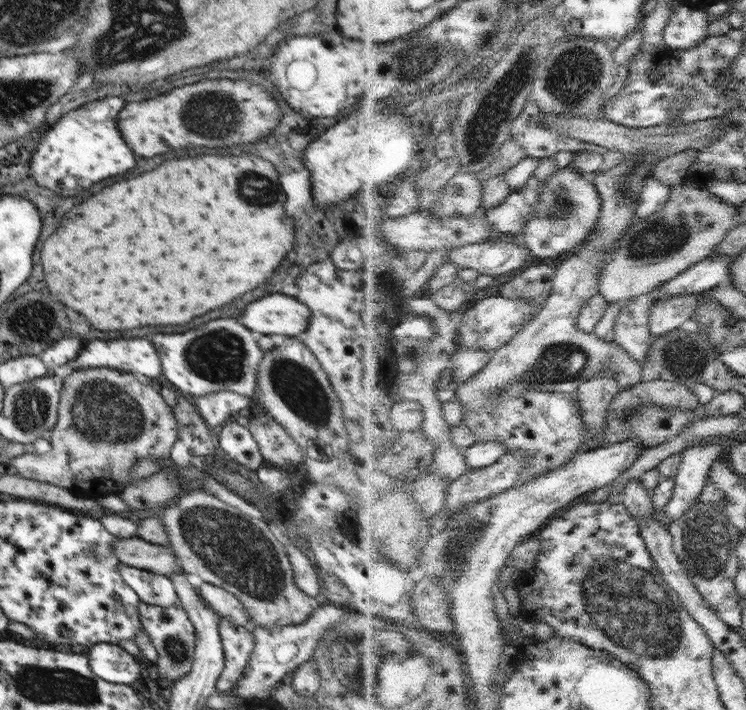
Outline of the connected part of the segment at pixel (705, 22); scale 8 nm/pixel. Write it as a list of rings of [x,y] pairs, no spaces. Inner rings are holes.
[[[690,7],[677,8],[663,32],[664,42],[672,49],[700,47],[710,37],[711,23],[707,10]]]

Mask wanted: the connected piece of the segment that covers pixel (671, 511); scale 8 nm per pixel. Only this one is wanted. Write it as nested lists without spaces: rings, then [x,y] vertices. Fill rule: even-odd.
[[[719,444],[694,446],[683,455],[685,458],[676,478],[674,497],[664,512],[664,518],[669,521],[678,521],[688,514],[706,491],[708,476],[712,472],[714,462],[726,458]]]

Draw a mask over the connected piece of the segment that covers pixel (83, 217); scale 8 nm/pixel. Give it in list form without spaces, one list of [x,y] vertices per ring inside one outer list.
[[[200,156],[200,158],[182,158],[182,160],[168,160],[158,168],[144,172],[136,178],[122,180],[112,188],[104,188],[102,192],[94,194],[90,200],[74,206],[58,226],[58,230],[44,242],[42,246],[42,266],[44,266],[44,280],[54,296],[68,308],[80,312],[88,318],[88,322],[98,330],[132,330],[142,326],[166,326],[166,324],[186,324],[196,316],[202,316],[210,310],[216,310],[224,304],[230,304],[234,298],[254,290],[264,280],[272,276],[278,268],[282,258],[290,252],[294,242],[292,220],[284,214],[285,192],[278,184],[276,167],[258,156]]]

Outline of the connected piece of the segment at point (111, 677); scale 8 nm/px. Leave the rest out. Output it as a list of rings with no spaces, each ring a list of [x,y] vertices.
[[[95,643],[89,647],[89,665],[106,682],[130,685],[145,676],[145,667],[119,644]]]

